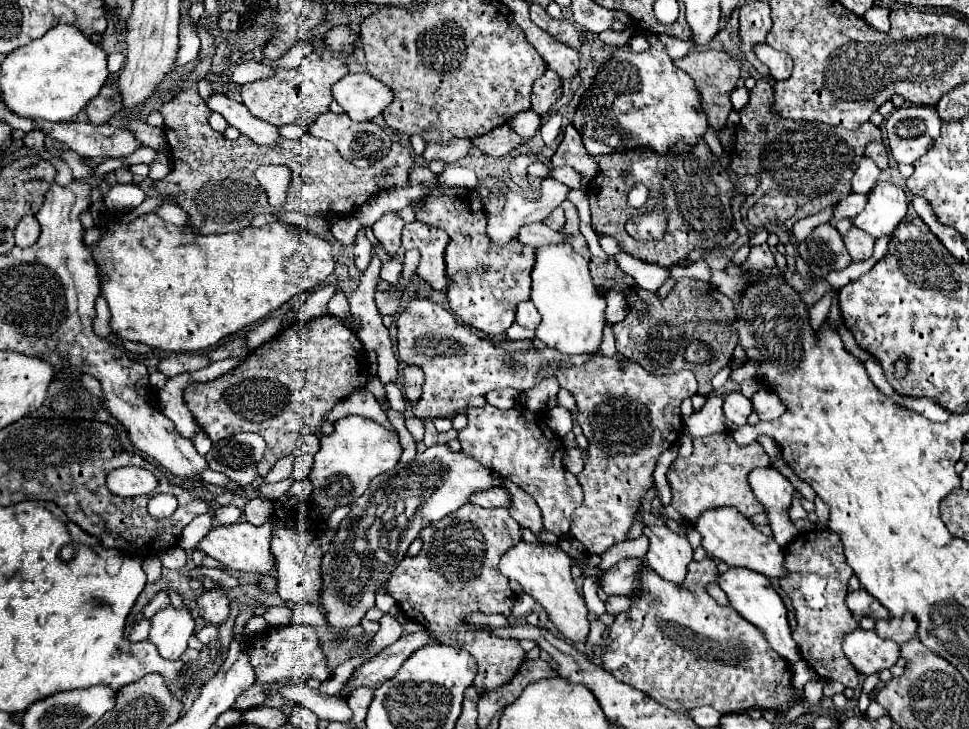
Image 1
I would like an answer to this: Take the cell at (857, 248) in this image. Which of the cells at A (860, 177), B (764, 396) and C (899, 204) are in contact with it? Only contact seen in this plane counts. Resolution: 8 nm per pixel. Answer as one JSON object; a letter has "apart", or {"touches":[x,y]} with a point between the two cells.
{"A":"apart","B":"apart","C":{"touches":[864,231]}}

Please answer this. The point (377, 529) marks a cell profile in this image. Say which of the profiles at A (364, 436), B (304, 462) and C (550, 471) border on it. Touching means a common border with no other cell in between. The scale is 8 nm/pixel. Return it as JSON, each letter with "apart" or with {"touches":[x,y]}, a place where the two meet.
{"A":{"touches":[375,477]},"B":"apart","C":{"touches":[484,463]}}

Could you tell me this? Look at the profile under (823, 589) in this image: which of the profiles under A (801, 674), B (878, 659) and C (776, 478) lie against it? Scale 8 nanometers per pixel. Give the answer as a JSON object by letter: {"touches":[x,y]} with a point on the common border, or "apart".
{"A":{"touches":[810,666]},"B":{"touches":[844,651]},"C":{"touches":[791,541]}}

